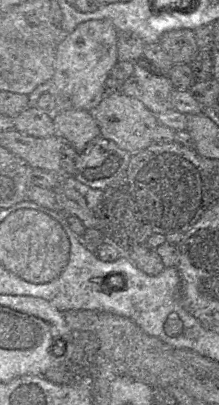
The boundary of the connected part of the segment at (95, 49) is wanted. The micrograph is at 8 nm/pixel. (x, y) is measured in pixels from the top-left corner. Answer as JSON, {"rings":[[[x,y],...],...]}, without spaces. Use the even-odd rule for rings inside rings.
{"rings":[[[109,19],[80,23],[55,48],[53,94],[56,111],[80,109],[90,112],[104,98],[104,84],[118,60],[118,31]]]}

